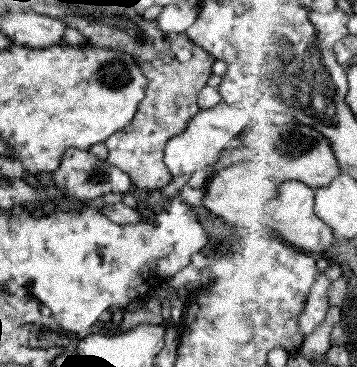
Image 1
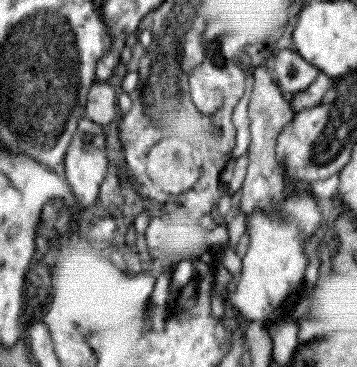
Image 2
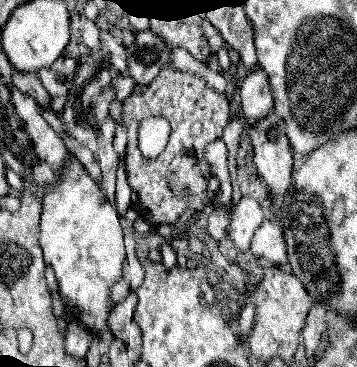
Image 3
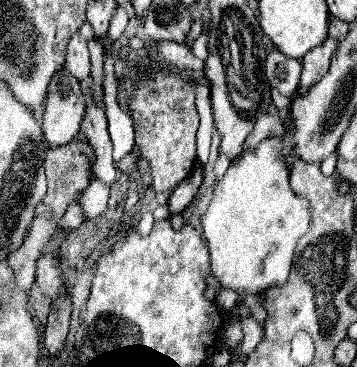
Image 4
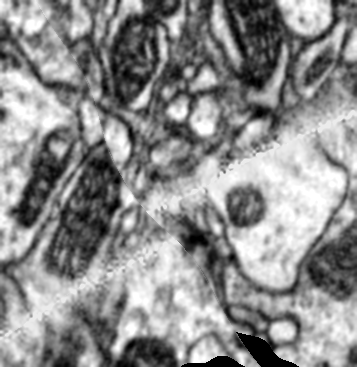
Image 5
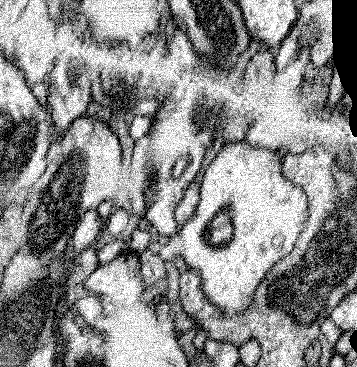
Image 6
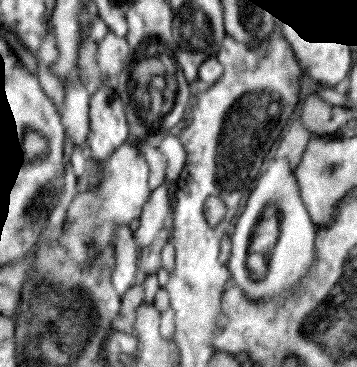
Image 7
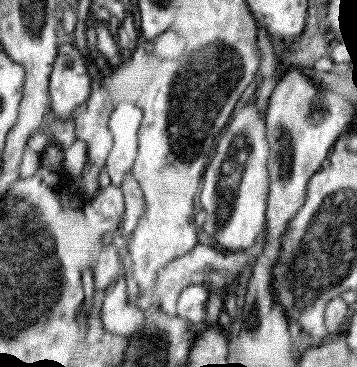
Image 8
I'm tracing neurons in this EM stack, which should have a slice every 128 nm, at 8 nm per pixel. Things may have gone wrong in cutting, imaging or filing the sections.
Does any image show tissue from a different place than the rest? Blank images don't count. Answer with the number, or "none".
1

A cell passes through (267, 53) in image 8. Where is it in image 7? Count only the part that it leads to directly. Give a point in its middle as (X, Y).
(319, 118)

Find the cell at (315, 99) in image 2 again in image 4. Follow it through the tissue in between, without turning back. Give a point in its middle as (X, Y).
(317, 63)

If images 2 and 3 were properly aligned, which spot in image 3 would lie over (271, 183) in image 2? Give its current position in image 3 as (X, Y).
(84, 185)

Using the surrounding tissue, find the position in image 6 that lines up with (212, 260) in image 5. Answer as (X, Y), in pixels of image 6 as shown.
(184, 286)

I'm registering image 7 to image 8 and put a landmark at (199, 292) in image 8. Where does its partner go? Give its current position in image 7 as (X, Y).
(232, 332)

